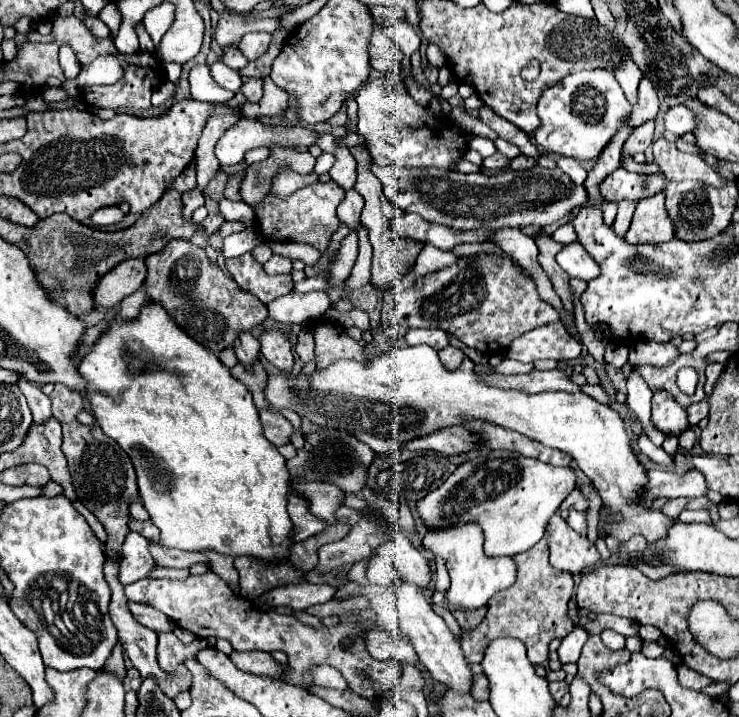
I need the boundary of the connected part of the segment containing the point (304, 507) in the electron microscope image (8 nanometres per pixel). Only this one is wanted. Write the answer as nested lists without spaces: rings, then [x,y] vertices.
[[[289,495],[287,511],[293,521],[293,533],[291,533],[293,543],[305,541],[305,539],[325,531],[325,527],[327,527],[327,523],[323,519],[319,519],[311,513],[309,501],[303,495]]]

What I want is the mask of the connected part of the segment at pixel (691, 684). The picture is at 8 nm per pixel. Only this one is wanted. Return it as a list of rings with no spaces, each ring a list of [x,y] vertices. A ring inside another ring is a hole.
[[[679,665],[677,667],[677,673],[679,673],[679,683],[683,685],[683,687],[687,687],[687,689],[703,689],[703,687],[707,687],[709,683],[713,683],[711,679],[707,679],[705,675],[699,675],[697,671],[691,671],[687,665]]]

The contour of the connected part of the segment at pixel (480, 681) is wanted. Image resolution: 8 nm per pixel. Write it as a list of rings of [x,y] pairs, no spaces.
[[[483,673],[473,677],[475,683],[471,687],[471,695],[476,701],[487,701],[489,699],[489,681]]]

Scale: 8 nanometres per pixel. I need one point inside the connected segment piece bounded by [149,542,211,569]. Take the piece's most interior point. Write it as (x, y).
(166, 557)

